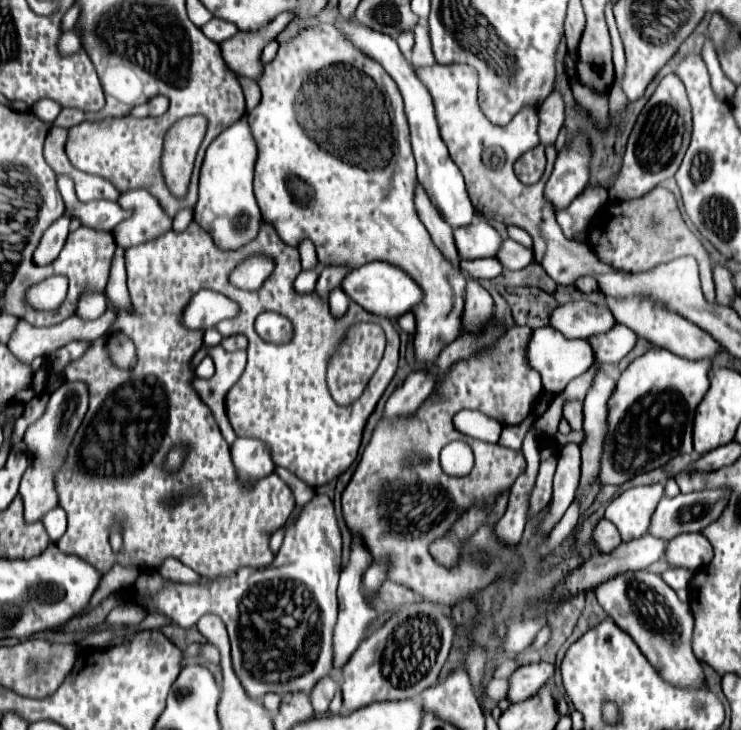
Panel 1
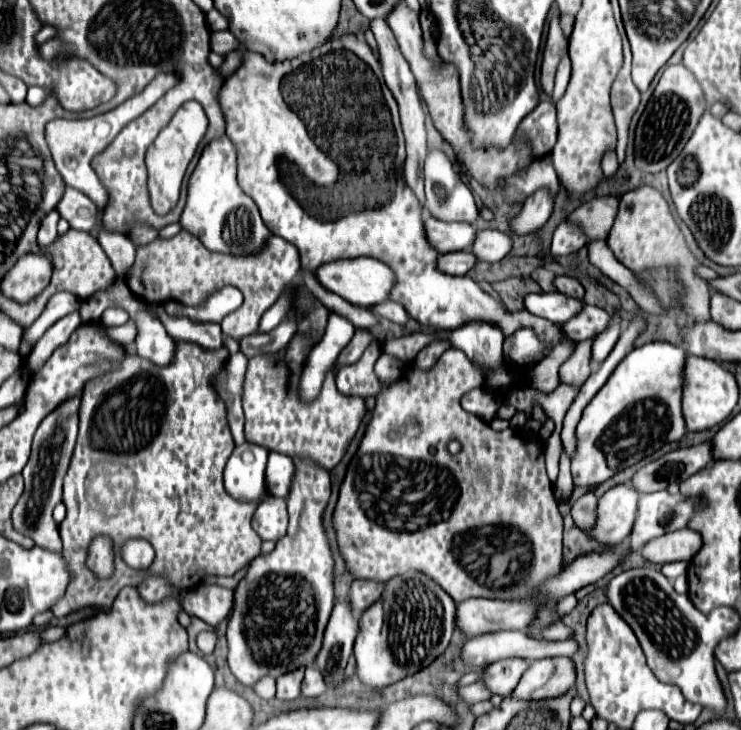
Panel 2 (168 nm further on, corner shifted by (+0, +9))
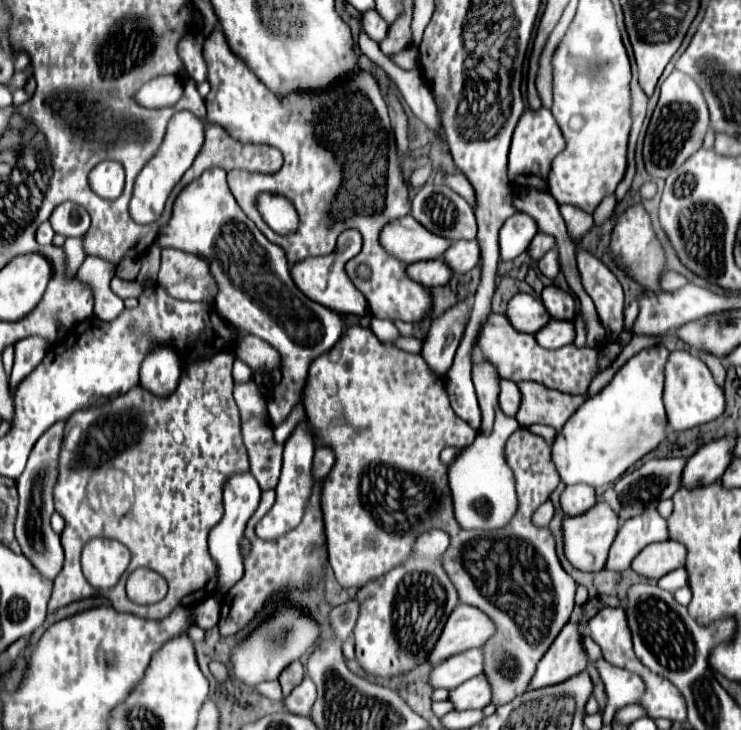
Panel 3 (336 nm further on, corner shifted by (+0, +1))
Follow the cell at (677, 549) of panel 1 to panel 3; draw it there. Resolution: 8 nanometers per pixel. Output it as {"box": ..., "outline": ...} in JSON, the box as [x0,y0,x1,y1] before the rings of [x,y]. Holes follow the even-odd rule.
{"box":[632,539,688,579],"outline":[[[674,539],[664,543],[654,543],[642,549],[642,553],[638,553],[638,557],[632,561],[632,569],[642,577],[660,579],[666,573],[684,567],[686,553],[688,549]]]}

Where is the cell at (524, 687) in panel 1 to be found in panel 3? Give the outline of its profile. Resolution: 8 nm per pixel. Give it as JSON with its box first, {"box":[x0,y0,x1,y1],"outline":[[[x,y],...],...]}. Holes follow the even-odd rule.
{"box":[448,675,492,711],"outline":[[[478,675],[452,689],[448,699],[454,701],[454,707],[458,711],[484,709],[488,703],[492,703],[492,687],[484,675]]]}

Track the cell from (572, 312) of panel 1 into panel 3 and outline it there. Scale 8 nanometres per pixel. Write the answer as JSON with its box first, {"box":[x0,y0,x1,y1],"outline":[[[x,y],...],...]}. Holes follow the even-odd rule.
{"box":[506,293,552,333],"outline":[[[518,293],[510,299],[506,317],[522,333],[538,333],[548,321],[552,321],[552,315],[546,311],[542,301],[528,293]]]}

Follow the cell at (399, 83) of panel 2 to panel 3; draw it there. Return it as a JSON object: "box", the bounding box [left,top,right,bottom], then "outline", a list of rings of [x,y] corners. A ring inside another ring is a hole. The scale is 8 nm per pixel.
{"box":[362,11,388,43],"outline":[[[376,11],[364,13],[362,25],[364,25],[364,31],[368,33],[368,37],[370,37],[370,39],[374,39],[376,43],[384,41],[384,39],[386,39],[386,35],[388,35],[388,25],[386,25],[386,21],[382,21],[382,17],[378,17],[378,13],[376,13]]]}

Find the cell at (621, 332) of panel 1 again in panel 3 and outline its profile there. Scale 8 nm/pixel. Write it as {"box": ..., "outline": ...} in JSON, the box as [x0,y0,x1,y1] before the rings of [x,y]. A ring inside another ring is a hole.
{"box":[536,319,576,349],"outline":[[[554,319],[554,321],[550,321],[550,325],[546,325],[546,329],[538,331],[536,337],[538,337],[538,343],[546,349],[564,347],[576,339],[576,325],[574,325],[574,321]]]}

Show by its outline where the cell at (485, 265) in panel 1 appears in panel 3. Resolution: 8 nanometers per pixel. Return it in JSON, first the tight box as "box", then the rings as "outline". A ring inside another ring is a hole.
{"box":[408,257,452,287],"outline":[[[442,257],[434,259],[434,261],[412,263],[412,265],[408,265],[408,273],[410,273],[410,279],[414,279],[426,287],[446,285],[452,277],[452,269],[448,267],[448,263]]]}

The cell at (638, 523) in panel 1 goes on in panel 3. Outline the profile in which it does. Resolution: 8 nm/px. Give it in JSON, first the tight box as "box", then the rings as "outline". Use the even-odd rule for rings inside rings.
{"box":[562,501,620,571],"outline":[[[598,501],[594,509],[582,513],[582,517],[566,517],[562,521],[562,529],[564,529],[564,551],[568,561],[580,571],[600,571],[606,567],[608,551],[620,529],[620,519],[618,513],[608,503]]]}

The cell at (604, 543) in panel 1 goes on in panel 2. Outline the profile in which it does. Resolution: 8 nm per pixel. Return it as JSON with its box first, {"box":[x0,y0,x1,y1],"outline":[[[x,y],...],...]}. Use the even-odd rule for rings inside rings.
{"box":[572,491,598,529],"outline":[[[594,491],[584,493],[582,497],[578,497],[572,503],[572,519],[580,529],[590,529],[594,525],[594,521],[596,521],[596,505],[598,505],[598,499],[596,499]]]}

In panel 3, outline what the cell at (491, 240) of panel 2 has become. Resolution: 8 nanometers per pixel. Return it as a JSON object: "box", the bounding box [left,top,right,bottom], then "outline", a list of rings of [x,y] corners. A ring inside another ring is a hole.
{"box":[444,241,480,273],"outline":[[[454,241],[444,253],[444,261],[454,273],[468,273],[480,263],[480,245],[478,241]]]}

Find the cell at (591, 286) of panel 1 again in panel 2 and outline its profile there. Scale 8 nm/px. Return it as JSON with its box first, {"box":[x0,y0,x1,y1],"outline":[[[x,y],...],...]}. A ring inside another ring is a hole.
{"box":[554,275,584,299],"outline":[[[564,275],[554,277],[554,287],[556,287],[556,291],[564,293],[566,297],[574,297],[574,299],[582,299],[584,297],[584,287],[572,277],[564,277]]]}

